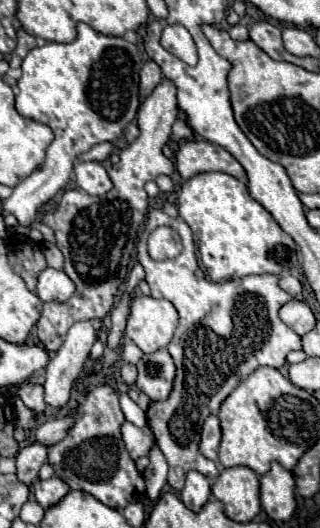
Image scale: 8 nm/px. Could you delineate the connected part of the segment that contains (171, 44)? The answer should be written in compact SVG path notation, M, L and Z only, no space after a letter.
M168 25L162 31L160 45L178 59L186 59L186 61L198 59L196 57L196 45L194 45L188 29L184 29L182 25Z

